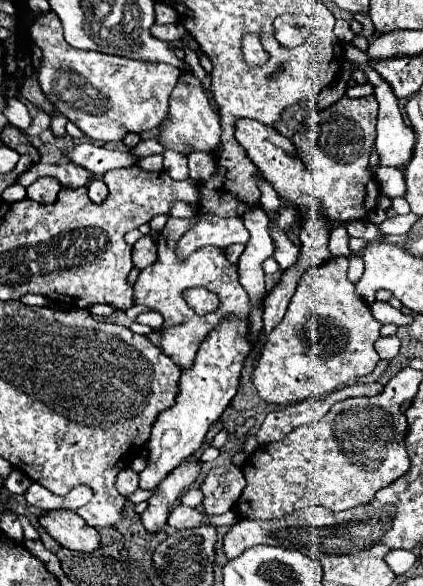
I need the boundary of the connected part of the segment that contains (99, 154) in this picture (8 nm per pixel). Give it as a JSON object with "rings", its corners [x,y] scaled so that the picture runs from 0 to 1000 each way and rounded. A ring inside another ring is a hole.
{"rings":[[[215,242],[187,246],[173,256],[158,256],[158,266],[206,287],[215,297],[225,297],[229,304],[239,304],[248,294],[272,290],[272,287],[300,287],[324,280],[333,270],[319,266],[305,253],[300,256],[253,256],[243,249],[225,249]]]}

